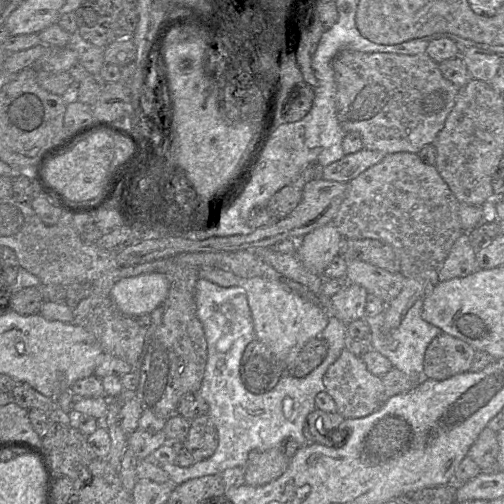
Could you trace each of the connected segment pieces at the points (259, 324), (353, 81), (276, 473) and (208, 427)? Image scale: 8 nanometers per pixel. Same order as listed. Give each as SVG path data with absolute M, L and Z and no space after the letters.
M200 268L199 278L221 287L241 287L245 290L253 319L255 337L263 342L275 358L287 367L296 359L304 345L311 339L320 337L328 324L327 312L320 305L304 299L290 290L281 279L264 277L241 278L229 270L220 268Z
M346 50L334 58L333 70L337 85L337 118L343 131L358 132L365 149L388 154L418 153L424 146L432 144L444 127L459 90L444 78L439 63L426 53L403 55Z
M278 448L262 451L248 462L245 472L245 484L262 486L279 478L288 468L290 459Z
M208 415L191 421L185 446L195 463L211 457L218 446L218 433Z

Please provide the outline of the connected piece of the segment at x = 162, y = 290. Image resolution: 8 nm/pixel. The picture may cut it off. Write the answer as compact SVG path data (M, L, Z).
M149 273L119 280L109 296L123 315L138 317L162 305L168 291L169 279L165 273Z

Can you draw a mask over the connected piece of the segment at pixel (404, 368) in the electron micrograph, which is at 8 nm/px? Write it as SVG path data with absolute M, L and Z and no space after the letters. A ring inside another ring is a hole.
M419 298L415 304L407 311L400 325L390 333L384 332L384 315L385 311L377 315L365 315L364 319L370 328L368 345L371 349L378 351L388 358L392 366L400 371L409 373L423 374L424 355L429 343L442 330L425 320L421 314L423 309L423 298Z

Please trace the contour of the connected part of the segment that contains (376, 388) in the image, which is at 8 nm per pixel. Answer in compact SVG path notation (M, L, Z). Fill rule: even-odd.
M347 348L343 349L339 357L327 369L323 378L325 392L336 403L337 411L345 419L365 417L381 407L387 399L382 379L372 374L361 357L355 356Z

